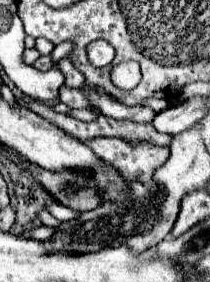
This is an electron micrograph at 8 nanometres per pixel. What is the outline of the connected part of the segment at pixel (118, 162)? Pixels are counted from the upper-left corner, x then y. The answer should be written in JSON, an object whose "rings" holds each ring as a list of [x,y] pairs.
{"rings":[[[97,137],[87,141],[87,145],[97,157],[117,167],[129,181],[149,181],[149,177],[169,159],[167,147],[131,145],[117,137]]]}

